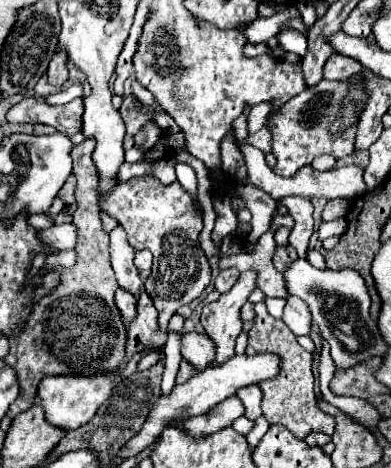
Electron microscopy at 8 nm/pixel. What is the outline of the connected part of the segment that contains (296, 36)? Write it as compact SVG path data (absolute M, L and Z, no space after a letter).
M287 29L287 31L281 31L281 33L277 35L277 39L279 39L279 43L283 45L285 51L295 53L295 55L299 55L299 57L305 57L307 39L305 39L303 33L293 31L293 29Z

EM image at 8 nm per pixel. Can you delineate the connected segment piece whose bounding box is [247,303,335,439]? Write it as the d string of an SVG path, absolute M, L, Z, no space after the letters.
M265 303L255 305L255 319L251 329L247 331L249 335L249 345L247 345L247 355L259 355L259 353L271 353L281 357L281 373L275 379L261 381L257 383L263 391L263 417L269 423L281 423L289 431L293 431L299 439L305 439L311 431L321 431L327 435L333 435L335 431L335 417L329 413L321 411L317 405L317 397L313 391L313 371L311 371L311 353L305 351L299 343L293 331L281 321L275 319L267 313Z

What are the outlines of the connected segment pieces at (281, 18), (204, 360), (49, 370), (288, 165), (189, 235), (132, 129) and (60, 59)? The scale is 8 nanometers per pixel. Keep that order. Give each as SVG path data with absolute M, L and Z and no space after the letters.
M290 6L283 12L276 13L268 18L258 17L245 29L245 37L248 42L254 44L266 42L278 33L284 21L293 17L300 17L300 13L295 6Z
M181 333L181 355L199 371L213 361L213 343L205 333Z
M87 139L75 145L73 175L77 177L75 201L77 209L71 223L77 227L77 263L71 269L61 269L61 281L45 297L37 299L31 307L31 315L25 321L21 333L9 337L9 353L5 363L19 375L19 397L9 405L7 415L1 419L1 429L7 431L11 421L27 411L37 397L37 383L47 375L93 375L101 371L115 371L125 361L127 329L117 313L113 293L117 289L115 273L109 261L109 237L101 227L97 209L97 171L91 159L95 141Z
M323 79L315 87L307 87L305 93L299 93L295 99L291 99L271 121L271 135L273 135L273 155L277 157L275 173L279 177L293 177L301 167L309 165L315 157L329 153L335 159L341 159L345 155L353 153L353 141L355 141L355 125L351 125L345 133L337 137L329 137L329 125L337 117L337 111L341 109L341 99L345 97L349 89L349 81L327 81Z
M133 177L119 183L109 193L105 211L123 225L129 235L129 245L135 249L149 249L153 253L153 269L145 281L145 291L153 299L155 309L159 311L159 325L165 331L171 315L181 305L189 305L197 299L211 281L209 261L199 247L203 219L195 211L189 193L179 181L163 185L155 177Z
M127 95L127 97L123 99L121 109L119 109L119 113L121 113L121 117L123 117L125 125L127 125L127 133L129 133L129 135L135 135L135 133L153 117L153 111L151 111L147 105L137 107L135 101L137 101L135 95Z
M57 47L51 61L49 61L49 69L47 69L47 77L49 83L55 87L63 87L63 83L69 79L69 71L67 71L67 57L65 57L65 49Z

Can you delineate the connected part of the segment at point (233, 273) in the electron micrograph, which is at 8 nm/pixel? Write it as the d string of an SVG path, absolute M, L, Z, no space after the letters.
M221 269L217 279L215 279L215 289L219 293L225 293L235 285L237 279L239 279L239 271L237 269Z

